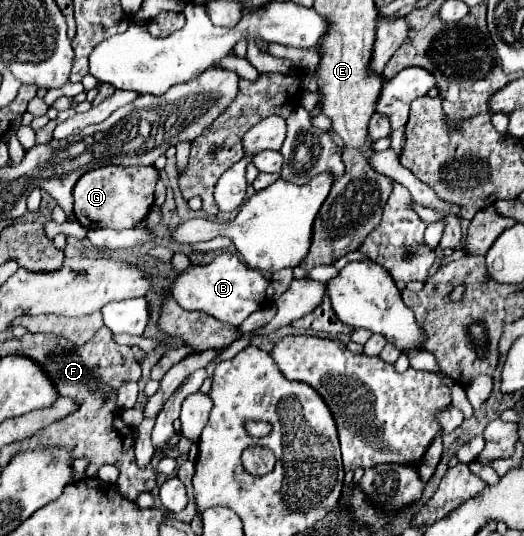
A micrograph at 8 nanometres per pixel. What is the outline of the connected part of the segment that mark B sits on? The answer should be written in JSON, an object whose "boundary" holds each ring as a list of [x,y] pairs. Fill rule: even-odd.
{"boundary":[[[224,252],[214,258],[214,262],[204,266],[190,266],[186,268],[172,286],[174,300],[184,310],[202,310],[220,322],[228,322],[230,326],[240,326],[252,312],[260,310],[268,304],[266,290],[270,280],[264,278],[258,270],[246,266],[236,254]]]}

